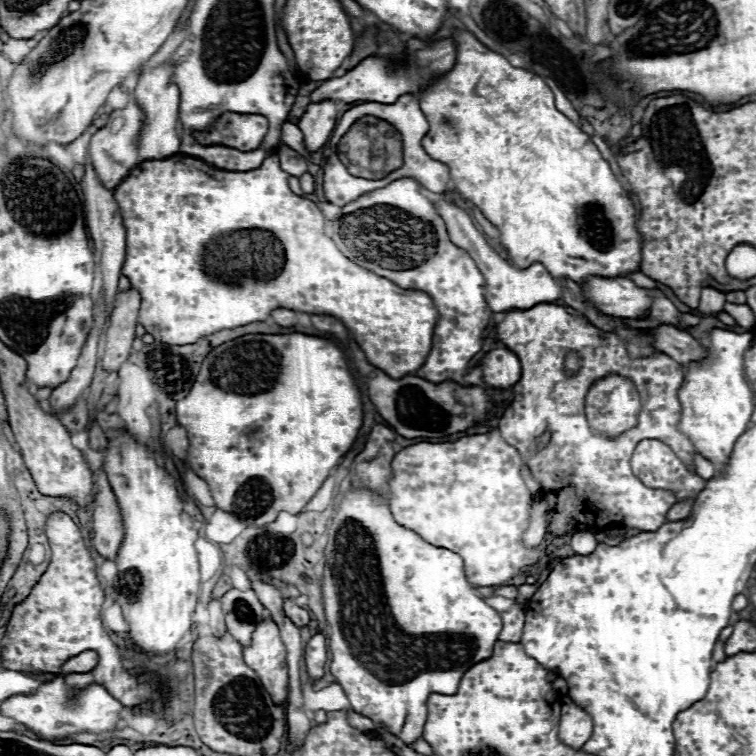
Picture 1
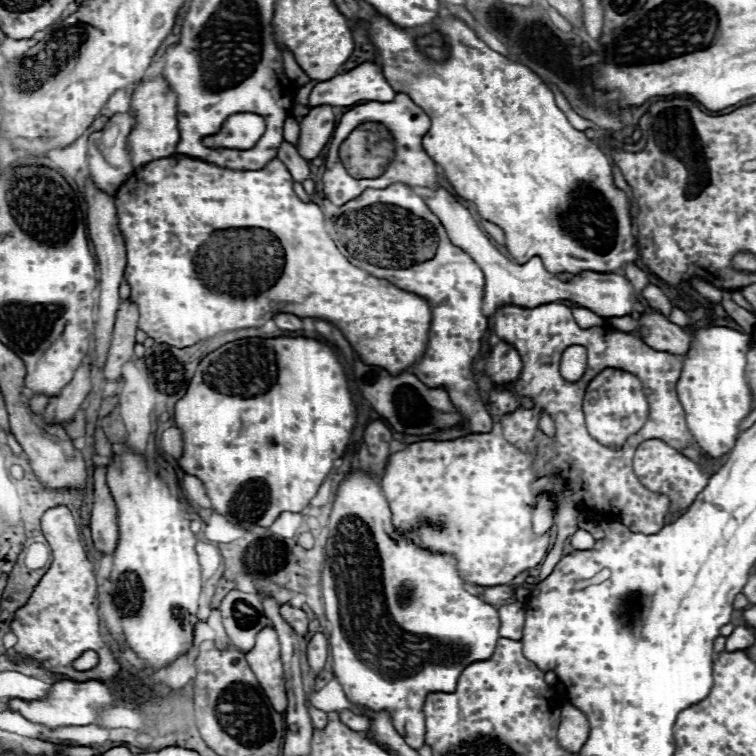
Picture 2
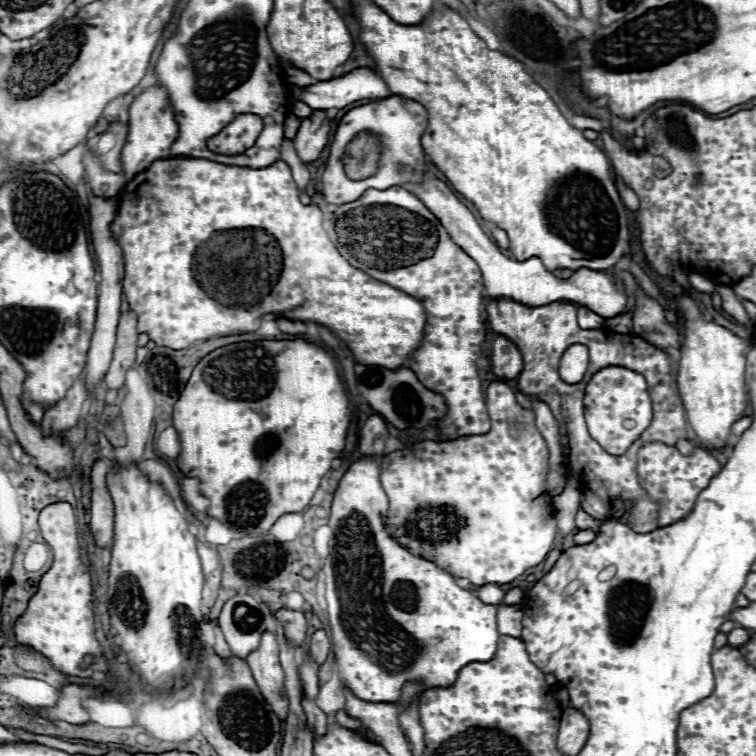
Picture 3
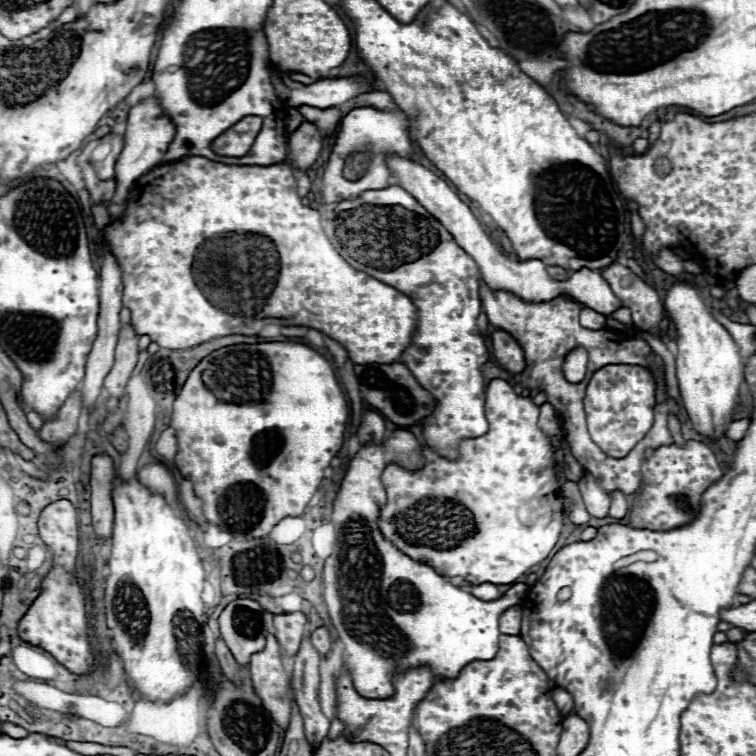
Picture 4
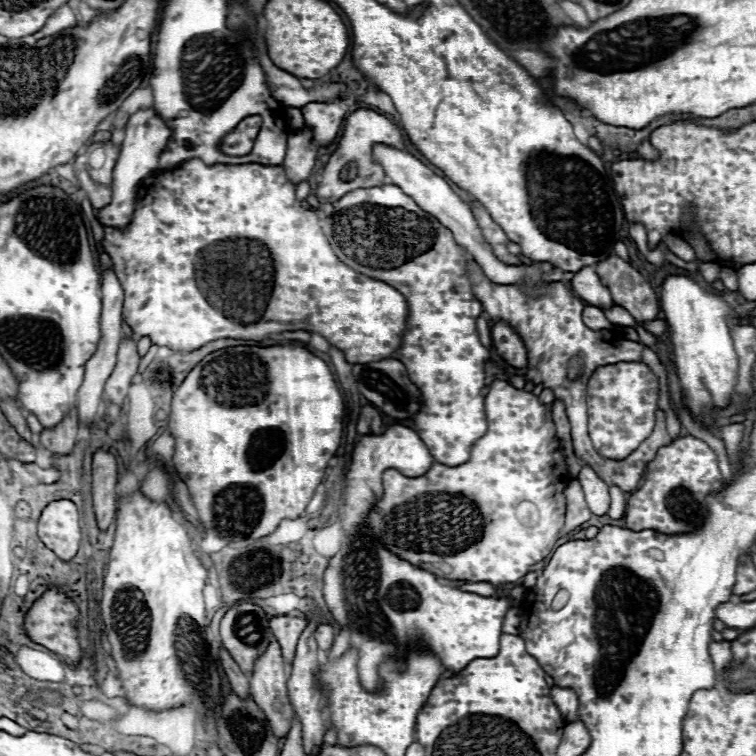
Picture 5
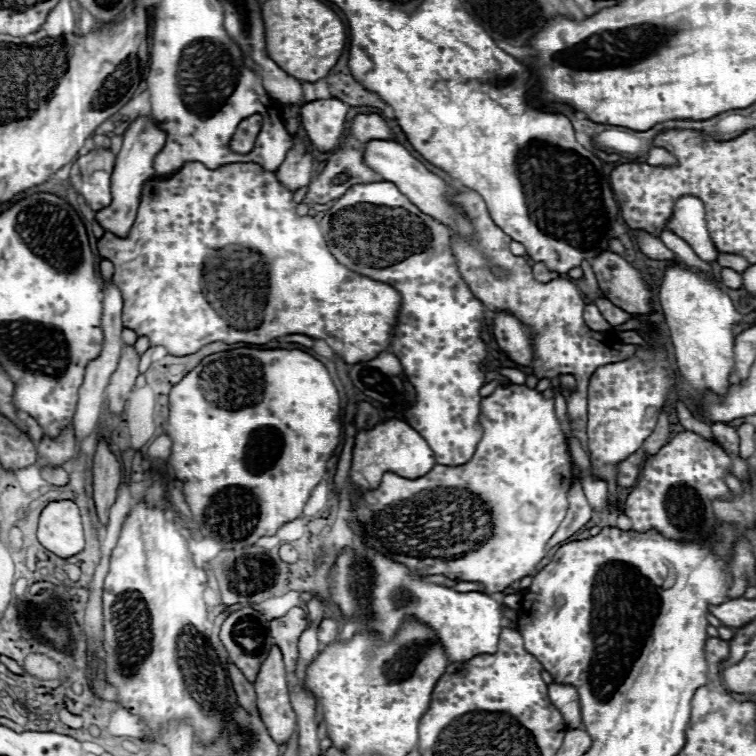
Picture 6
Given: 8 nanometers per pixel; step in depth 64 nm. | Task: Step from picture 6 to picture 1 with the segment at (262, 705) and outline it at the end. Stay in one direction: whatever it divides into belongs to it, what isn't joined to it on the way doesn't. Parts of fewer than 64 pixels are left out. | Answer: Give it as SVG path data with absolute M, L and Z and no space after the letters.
M272 620L258 622L252 634L252 644L244 648L244 660L250 668L254 668L274 704L284 706L288 694L286 650L282 646L278 626Z

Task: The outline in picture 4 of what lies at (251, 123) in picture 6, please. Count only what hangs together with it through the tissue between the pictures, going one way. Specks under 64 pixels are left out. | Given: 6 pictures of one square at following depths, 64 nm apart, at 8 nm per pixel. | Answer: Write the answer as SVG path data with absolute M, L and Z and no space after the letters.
M246 116L212 142L212 150L222 156L244 156L262 128L260 116Z

